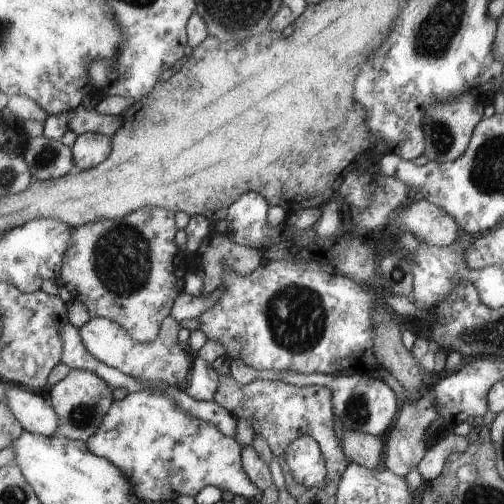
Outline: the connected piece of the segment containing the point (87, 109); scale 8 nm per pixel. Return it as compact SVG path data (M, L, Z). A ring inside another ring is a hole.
M90 101L74 110L73 121L69 125L70 130L74 130L78 135L95 132L109 137L114 136L122 126L123 117L98 113L92 105L93 101Z

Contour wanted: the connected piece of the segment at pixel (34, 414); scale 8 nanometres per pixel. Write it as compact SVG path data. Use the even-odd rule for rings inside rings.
M10 384L6 402L20 419L23 430L45 437L57 436L61 425L60 414L42 396L30 394L26 390L20 390L20 386Z

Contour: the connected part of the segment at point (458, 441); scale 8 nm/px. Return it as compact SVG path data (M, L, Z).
M456 433L446 434L438 441L432 440L429 449L424 453L417 466L424 482L427 483L438 478L442 474L448 456L452 453L464 453L468 446L468 436L460 436Z

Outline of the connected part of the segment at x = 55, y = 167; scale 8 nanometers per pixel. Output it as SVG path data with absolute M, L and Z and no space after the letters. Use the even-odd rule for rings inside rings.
M44 135L30 138L22 155L37 180L57 179L72 170L70 148L60 140L49 139Z

